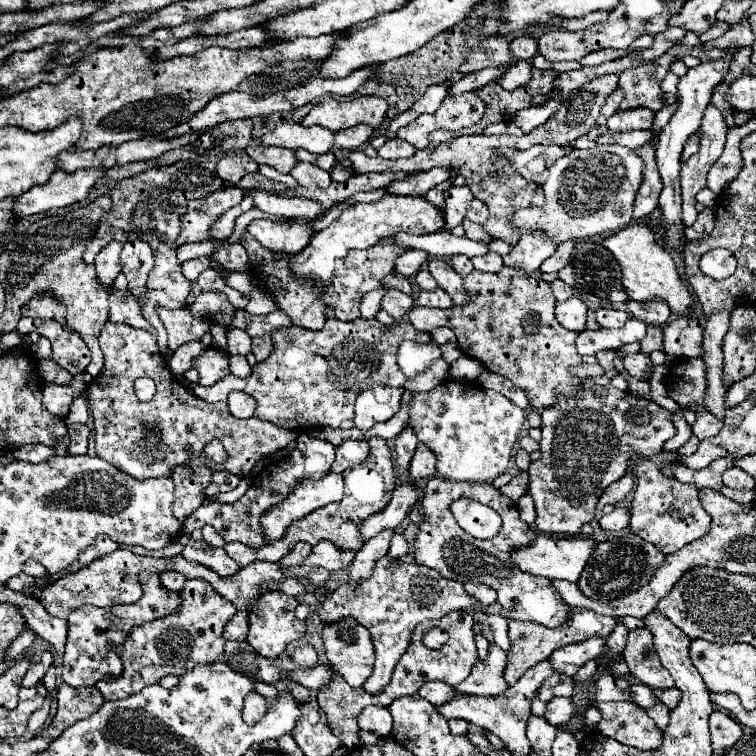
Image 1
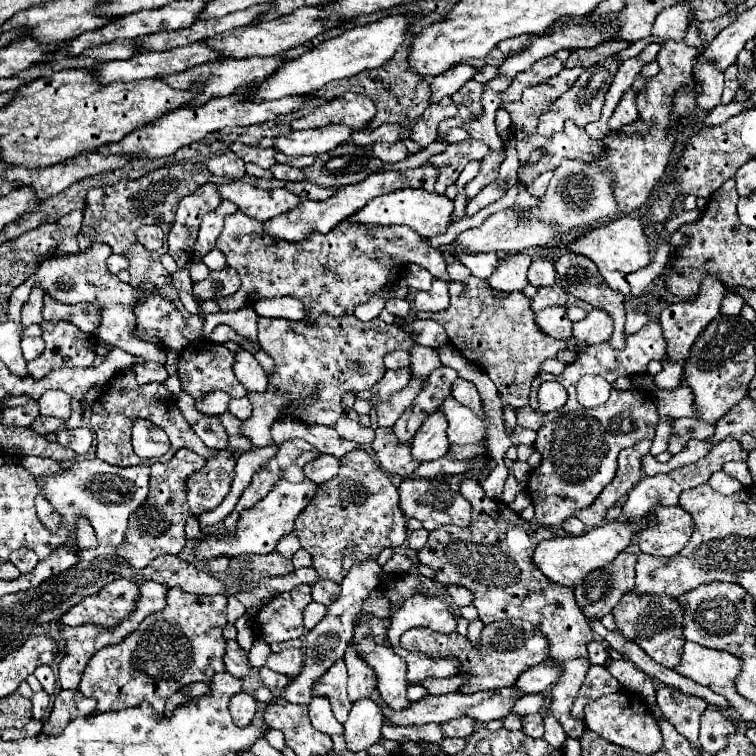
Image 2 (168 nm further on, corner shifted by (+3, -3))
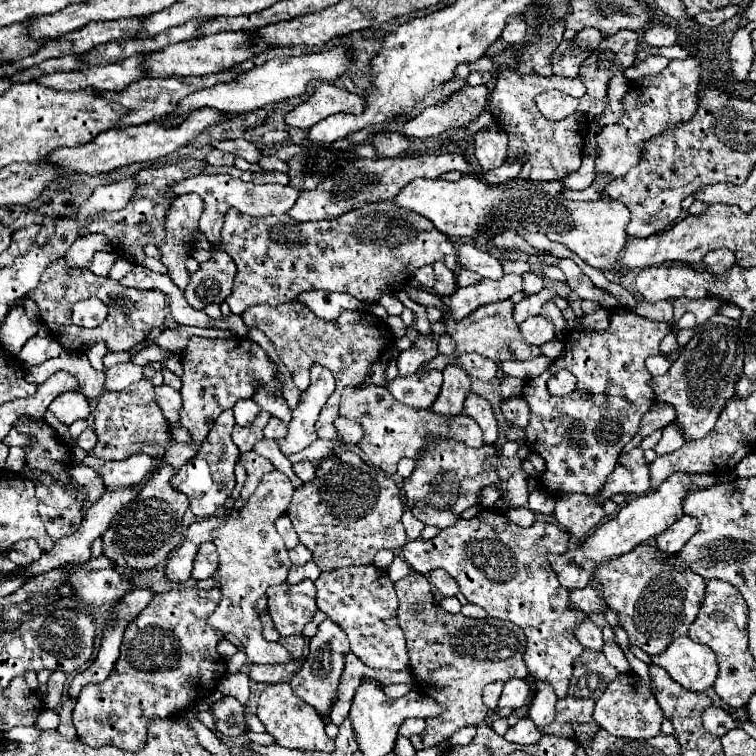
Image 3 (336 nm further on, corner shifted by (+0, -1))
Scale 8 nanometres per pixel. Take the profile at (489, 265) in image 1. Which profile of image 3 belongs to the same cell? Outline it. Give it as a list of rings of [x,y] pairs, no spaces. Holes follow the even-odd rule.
[[[461,245],[459,247],[459,263],[475,273],[479,273],[485,279],[497,279],[503,275],[501,261],[493,257],[489,251],[477,249],[473,245]]]

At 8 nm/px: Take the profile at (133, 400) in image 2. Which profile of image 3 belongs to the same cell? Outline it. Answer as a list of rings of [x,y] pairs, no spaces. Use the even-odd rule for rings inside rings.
[[[149,381],[129,385],[119,393],[103,391],[95,403],[93,419],[99,441],[89,453],[99,459],[127,459],[135,453],[147,453],[153,459],[161,459],[165,455],[167,445],[171,443],[169,421],[159,409],[153,393],[153,383]]]

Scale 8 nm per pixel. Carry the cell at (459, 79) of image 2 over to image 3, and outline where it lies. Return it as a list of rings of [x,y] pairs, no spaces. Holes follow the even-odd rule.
[[[507,49],[503,55],[497,55],[497,57],[485,55],[476,63],[461,63],[455,71],[455,77],[465,79],[473,71],[495,70],[497,72],[497,85],[491,93],[489,107],[509,137],[509,161],[525,157],[521,173],[519,173],[521,181],[553,181],[567,173],[577,171],[581,165],[581,157],[583,157],[583,141],[585,141],[583,135],[585,135],[585,127],[587,127],[585,117],[577,113],[563,121],[547,121],[545,117],[541,117],[541,113],[535,105],[535,95],[549,91],[549,89],[559,89],[567,95],[581,97],[585,93],[583,83],[579,81],[579,77],[567,79],[567,77],[559,77],[559,75],[551,75],[549,79],[537,77],[537,75],[521,77],[515,69],[505,71],[509,57],[511,57],[511,49]],[[565,161],[567,161],[567,165],[557,165],[557,163],[565,163]]]

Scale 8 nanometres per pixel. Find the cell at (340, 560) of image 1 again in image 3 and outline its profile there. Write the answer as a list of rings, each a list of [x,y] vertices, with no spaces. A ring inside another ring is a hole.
[[[299,543],[295,549],[291,549],[291,551],[289,551],[289,557],[291,557],[293,565],[303,565],[303,563],[311,561],[311,551],[309,551],[305,545],[301,545],[301,543]]]

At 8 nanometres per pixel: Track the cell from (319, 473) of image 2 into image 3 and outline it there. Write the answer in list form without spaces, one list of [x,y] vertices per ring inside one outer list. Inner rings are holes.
[[[301,461],[301,463],[293,465],[293,469],[295,469],[297,477],[299,477],[303,483],[309,483],[309,481],[315,479],[315,469],[317,469],[317,465],[311,463],[311,461]]]

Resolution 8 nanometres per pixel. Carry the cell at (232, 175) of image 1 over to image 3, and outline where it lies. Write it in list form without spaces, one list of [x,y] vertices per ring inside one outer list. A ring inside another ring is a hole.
[[[213,149],[213,151],[205,157],[205,161],[207,161],[209,165],[235,165],[233,153],[223,153],[223,151],[219,151],[219,149]]]

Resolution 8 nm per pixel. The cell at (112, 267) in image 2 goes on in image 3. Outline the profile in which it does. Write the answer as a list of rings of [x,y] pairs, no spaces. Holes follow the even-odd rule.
[[[101,251],[101,253],[95,253],[93,261],[91,261],[91,271],[95,275],[101,275],[101,277],[107,277],[111,267],[115,265],[117,261],[117,255],[115,253],[107,253],[107,251]]]

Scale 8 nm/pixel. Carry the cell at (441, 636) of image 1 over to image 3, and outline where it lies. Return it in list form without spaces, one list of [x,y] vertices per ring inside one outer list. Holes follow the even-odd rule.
[[[411,573],[405,581],[395,583],[395,591],[399,597],[399,627],[405,633],[411,669],[415,675],[415,689],[435,697],[447,713],[443,717],[435,717],[427,723],[427,731],[411,737],[415,749],[429,749],[437,743],[447,741],[453,733],[463,727],[481,725],[489,713],[489,709],[481,701],[483,687],[493,681],[507,681],[511,677],[525,679],[529,677],[525,655],[525,633],[511,621],[503,619],[469,619],[465,615],[453,615],[433,605],[431,585],[427,575]]]

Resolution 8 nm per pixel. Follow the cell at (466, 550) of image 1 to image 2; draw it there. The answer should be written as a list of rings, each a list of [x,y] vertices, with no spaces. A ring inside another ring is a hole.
[[[466,479],[460,493],[472,505],[472,527],[444,525],[430,533],[426,545],[412,559],[416,565],[424,563],[434,569],[442,585],[462,585],[474,593],[472,605],[482,623],[502,621],[508,617],[530,621],[550,643],[548,665],[560,665],[562,675],[550,687],[550,709],[560,721],[568,737],[578,739],[584,733],[584,721],[570,715],[570,707],[590,667],[586,643],[594,639],[588,617],[574,601],[574,589],[548,581],[548,577],[532,563],[532,551],[538,543],[558,537],[550,527],[540,527],[534,521],[524,521],[506,503],[488,499],[476,479]]]

